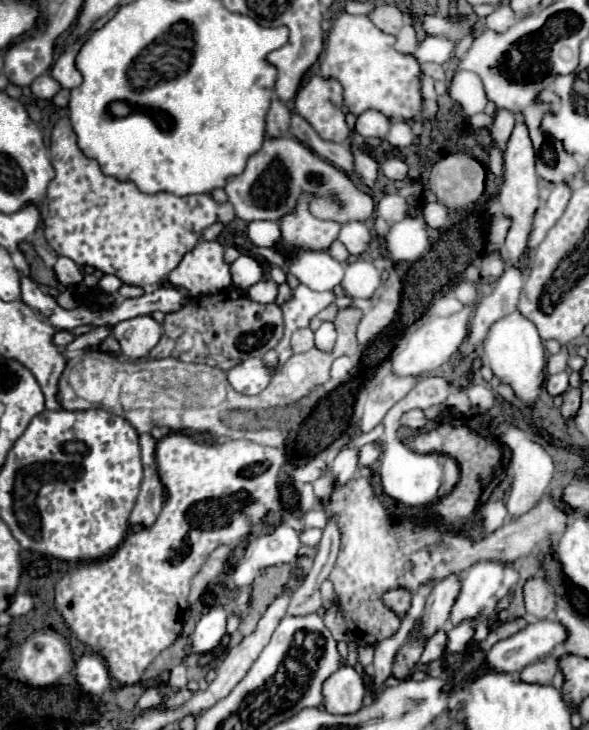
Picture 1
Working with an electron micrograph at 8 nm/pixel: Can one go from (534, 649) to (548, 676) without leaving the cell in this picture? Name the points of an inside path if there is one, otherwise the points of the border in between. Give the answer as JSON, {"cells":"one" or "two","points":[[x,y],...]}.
{"cells":"two","points":[[516,676],[517,673],[522,672],[531,663],[541,660],[548,654],[560,652]]}

